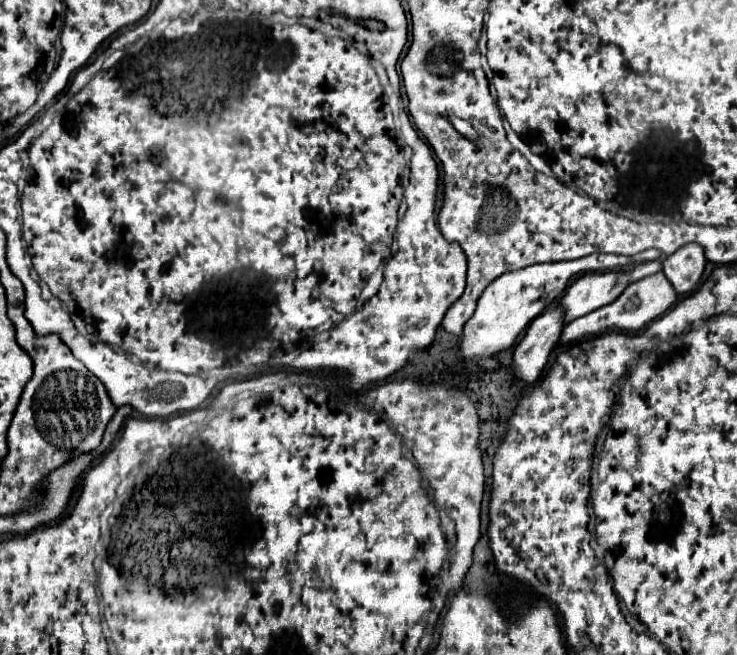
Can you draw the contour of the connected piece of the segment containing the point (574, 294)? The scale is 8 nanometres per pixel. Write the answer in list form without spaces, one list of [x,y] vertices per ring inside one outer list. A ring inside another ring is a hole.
[[[653,260],[647,264],[639,264],[633,270],[619,270],[619,272],[589,272],[575,280],[561,298],[561,308],[565,312],[565,324],[581,318],[601,306],[611,304],[617,296],[633,282],[647,278],[651,274],[661,272],[661,262]]]

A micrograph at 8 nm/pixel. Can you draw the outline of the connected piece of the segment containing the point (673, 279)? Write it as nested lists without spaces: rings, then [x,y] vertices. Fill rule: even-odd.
[[[687,244],[663,260],[663,274],[677,294],[693,292],[701,280],[703,268],[705,256],[697,244]]]

